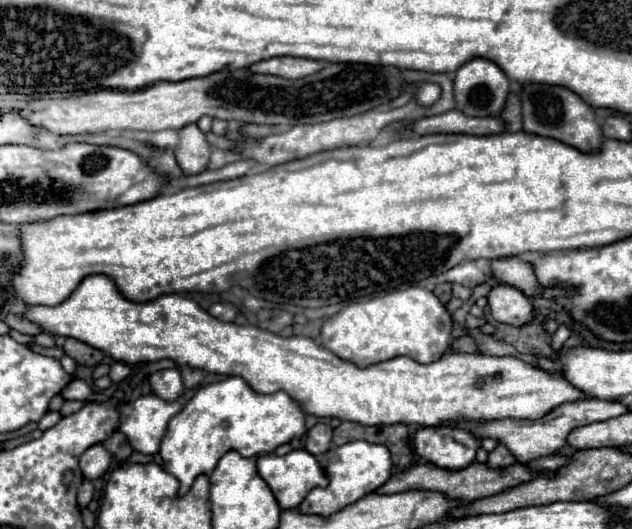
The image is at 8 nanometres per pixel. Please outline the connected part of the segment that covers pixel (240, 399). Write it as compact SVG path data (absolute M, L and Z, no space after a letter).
M228 376L224 380L200 386L196 390L196 394L192 396L192 400L184 406L184 410L170 420L168 432L160 444L160 456L164 460L164 470L174 474L180 480L178 494L182 496L190 490L190 486L198 474L210 474L214 470L218 458L222 458L222 454L226 454L226 450L238 450L246 458L258 456L258 454L268 454L268 452L274 452L278 448L278 444L286 444L292 438L302 436L304 432L306 432L306 414L298 400L290 398L286 392L258 394L240 376Z

